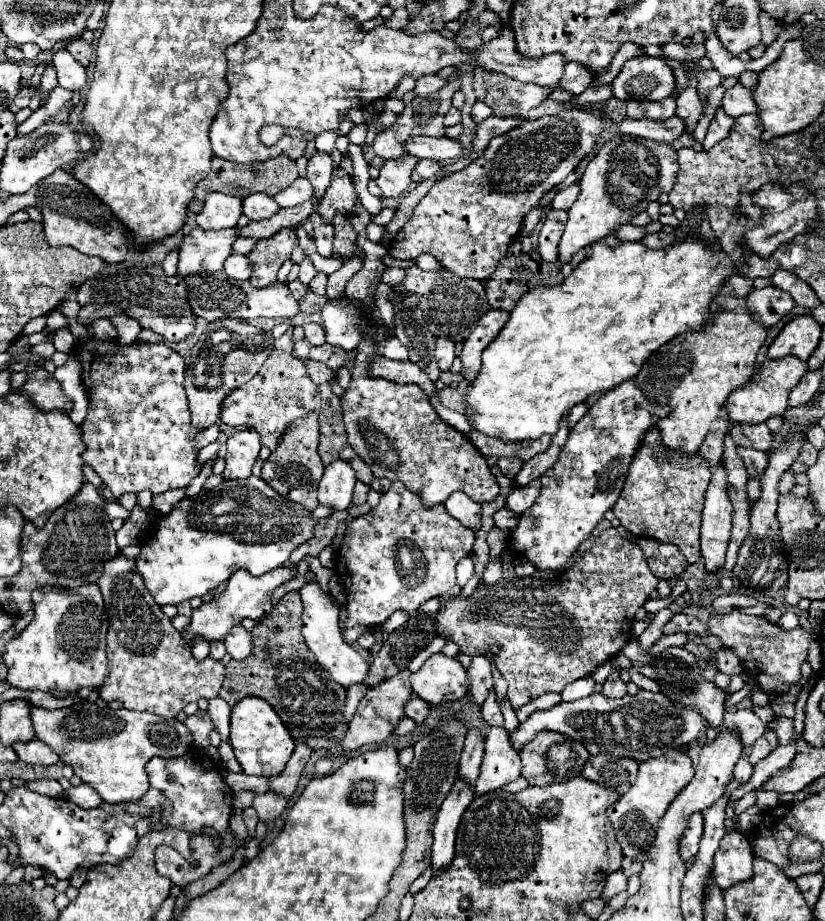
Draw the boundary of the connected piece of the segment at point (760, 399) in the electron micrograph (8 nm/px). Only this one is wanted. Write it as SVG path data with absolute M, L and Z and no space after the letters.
M783 357L783 359L765 359L759 367L759 371L753 375L749 383L735 389L725 403L725 409L729 413L729 425L757 425L765 423L769 417L783 415L787 411L787 397L791 389L801 381L801 377L807 373L807 363L797 357Z

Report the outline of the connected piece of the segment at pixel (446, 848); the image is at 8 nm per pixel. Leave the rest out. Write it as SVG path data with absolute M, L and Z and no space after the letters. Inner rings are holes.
M457 779L439 809L437 821L433 827L433 845L431 845L433 877L437 877L449 865L449 861L453 861L455 833L457 833L461 815L471 801L473 801L473 789L469 789L467 783Z

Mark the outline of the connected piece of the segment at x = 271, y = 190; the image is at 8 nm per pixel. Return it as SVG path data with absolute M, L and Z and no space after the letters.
M281 155L281 157L275 157L275 159L269 159L269 161L261 161L261 163L251 163L248 165L231 163L231 161L213 157L211 173L209 173L207 179L203 179L203 181L197 185L195 197L197 197L201 203L203 203L205 197L207 197L209 193L213 193L213 191L225 193L225 195L233 195L233 197L239 197L239 199L245 199L245 197L251 195L251 193L265 193L265 195L273 197L273 195L277 195L279 191L283 191L285 187L289 187L295 179L297 179L295 161L285 159L283 155Z

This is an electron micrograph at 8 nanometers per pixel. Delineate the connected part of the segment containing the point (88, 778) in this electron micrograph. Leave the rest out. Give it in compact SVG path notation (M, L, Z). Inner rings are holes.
M85 703L81 707L73 705L55 711L33 707L31 719L37 739L47 743L61 757L61 761L69 765L75 771L75 775L79 775L87 785L91 785L107 803L131 803L141 799L149 789L145 763L155 755L163 757L185 755L189 751L189 745L193 745L193 735L189 735L185 723L179 723L177 719L165 719L145 711L129 711L129 709L113 711L109 707L99 707L97 703Z

